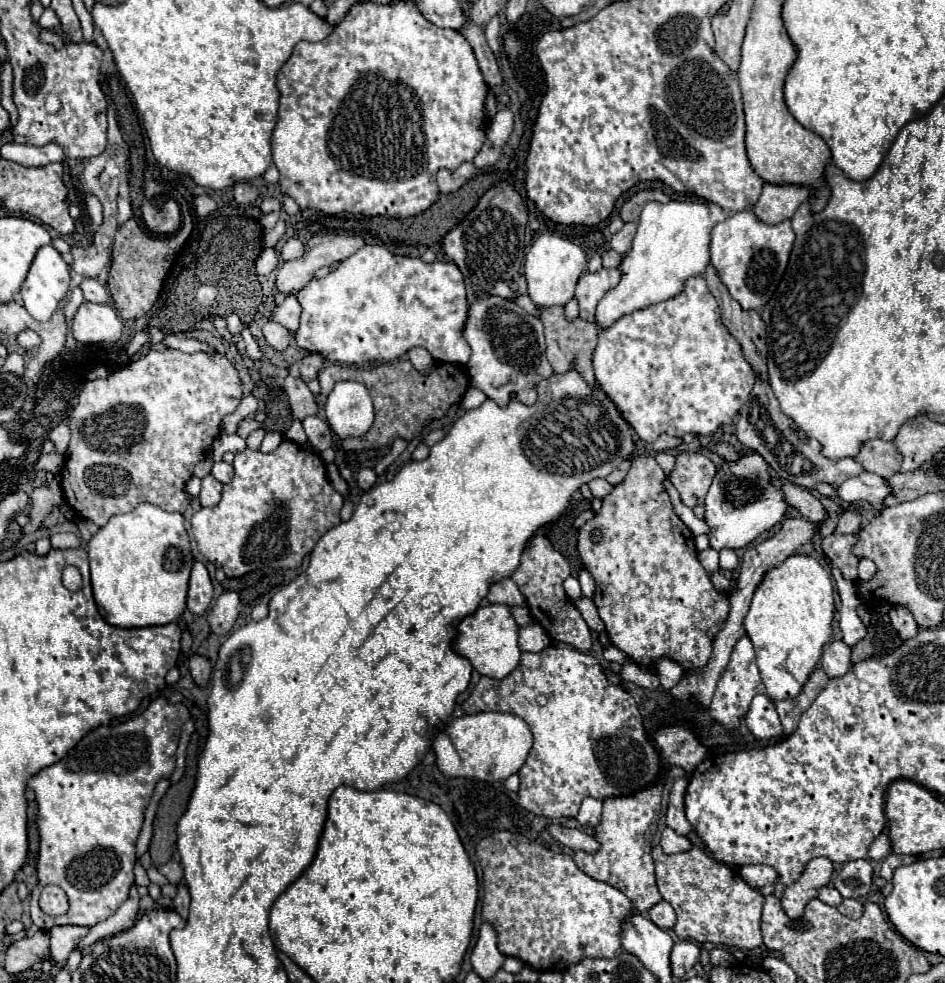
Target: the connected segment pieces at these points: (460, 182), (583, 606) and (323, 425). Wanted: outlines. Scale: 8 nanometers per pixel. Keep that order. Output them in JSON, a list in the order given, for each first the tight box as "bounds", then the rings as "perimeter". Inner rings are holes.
[{"bounds":[437,163,475,195],"perimeter":[[[463,163],[455,171],[445,171],[445,169],[439,171],[437,173],[437,183],[439,183],[441,193],[449,195],[449,193],[455,193],[459,187],[463,187],[473,175],[475,175],[475,165],[473,163]]]},{"bounds":[573,597,605,633],"perimeter":[[[579,597],[577,601],[573,601],[573,605],[581,611],[581,615],[583,615],[585,623],[589,625],[591,631],[601,633],[601,631],[605,629],[605,627],[603,627],[603,621],[601,621],[599,615],[597,615],[597,607],[595,607],[595,603],[593,603],[591,599],[587,599],[587,597]]]},{"bounds":[303,417,333,451],"perimeter":[[[307,417],[303,419],[303,427],[305,433],[309,437],[309,443],[317,449],[317,451],[325,451],[329,447],[333,447],[333,431],[327,425],[327,421],[319,419],[319,417]]]}]

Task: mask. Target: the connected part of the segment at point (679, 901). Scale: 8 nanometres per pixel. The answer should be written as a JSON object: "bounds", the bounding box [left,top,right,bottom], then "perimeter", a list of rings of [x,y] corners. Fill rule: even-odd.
{"bounds":[655,845,765,949],"perimeter":[[[659,845],[655,847],[655,877],[661,897],[675,909],[677,925],[673,931],[679,939],[699,943],[717,943],[737,949],[757,949],[761,945],[761,909],[765,897],[759,889],[749,887],[725,863],[717,863],[699,847],[685,853],[667,855]]]}

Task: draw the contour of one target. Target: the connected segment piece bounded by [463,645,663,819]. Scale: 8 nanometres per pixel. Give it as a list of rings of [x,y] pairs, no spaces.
[[[545,647],[541,653],[521,653],[517,669],[513,669],[505,679],[481,677],[473,689],[473,695],[463,703],[465,713],[481,711],[503,711],[521,717],[531,733],[533,747],[525,765],[519,769],[519,805],[535,815],[549,819],[577,817],[579,805],[585,797],[607,799],[635,795],[637,791],[659,781],[663,763],[659,751],[647,737],[643,717],[635,699],[621,687],[611,685],[599,665],[591,655],[567,647]]]

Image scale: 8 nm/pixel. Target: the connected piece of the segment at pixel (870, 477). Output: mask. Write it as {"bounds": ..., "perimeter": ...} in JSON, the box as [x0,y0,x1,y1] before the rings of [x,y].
{"bounds":[837,473,891,511],"perimeter":[[[863,473],[857,475],[855,479],[847,479],[843,485],[837,487],[839,499],[845,503],[859,503],[867,501],[873,505],[873,509],[883,511],[885,509],[885,499],[891,495],[891,487],[887,479],[875,475],[875,473]]]}

